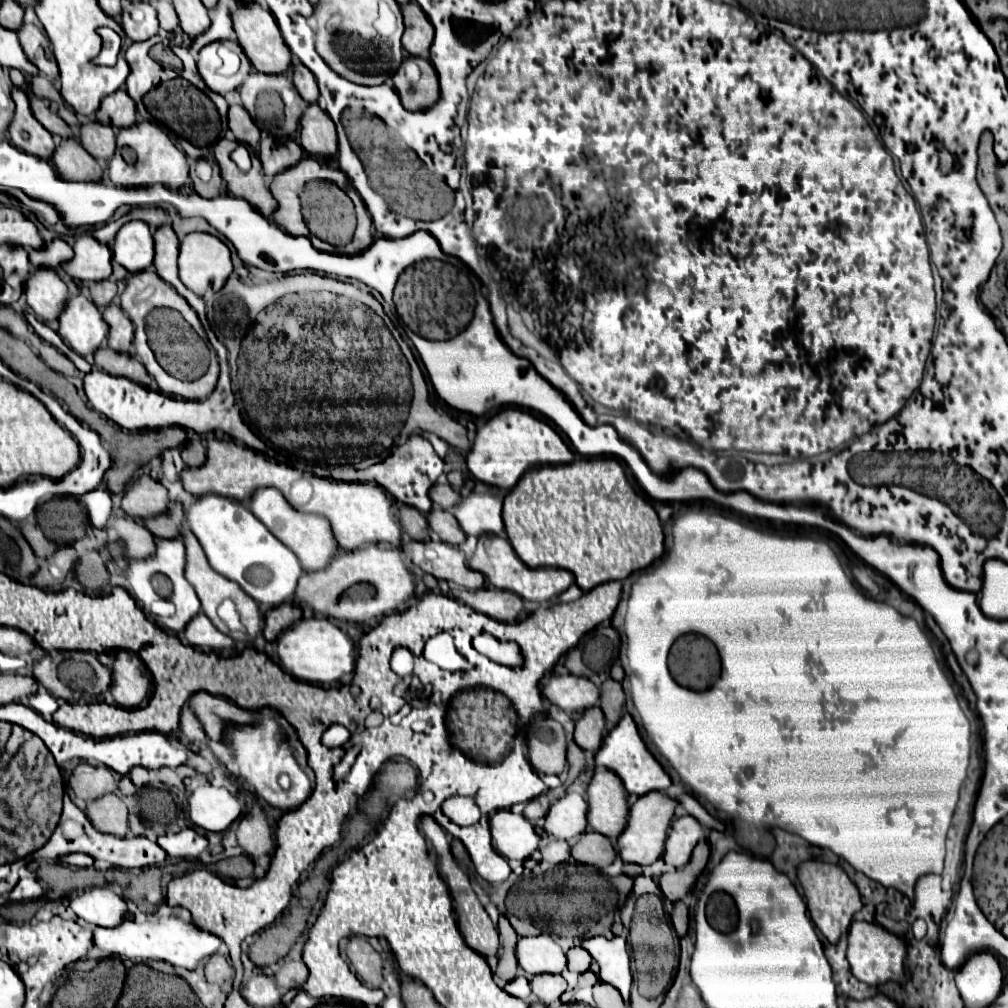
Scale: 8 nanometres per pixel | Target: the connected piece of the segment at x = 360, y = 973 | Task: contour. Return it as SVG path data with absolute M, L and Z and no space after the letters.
M355 936L349 938L344 947L352 972L362 982L370 982L374 988L382 982L382 958L367 941L367 938Z

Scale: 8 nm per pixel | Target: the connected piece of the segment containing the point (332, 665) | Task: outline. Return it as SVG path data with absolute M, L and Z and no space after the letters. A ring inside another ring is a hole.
M302 618L300 622L286 628L278 636L278 656L280 656L280 662L282 662L284 670L290 676L294 676L296 680L310 682L310 684L332 686L332 684L338 684L344 678L344 674L354 672L354 642L338 626L334 626L326 618Z

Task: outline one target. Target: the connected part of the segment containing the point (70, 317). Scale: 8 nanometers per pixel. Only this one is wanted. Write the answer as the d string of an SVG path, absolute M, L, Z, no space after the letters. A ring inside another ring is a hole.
M82 294L66 300L58 322L58 334L80 356L88 356L100 348L108 334L108 324L104 322L96 304Z

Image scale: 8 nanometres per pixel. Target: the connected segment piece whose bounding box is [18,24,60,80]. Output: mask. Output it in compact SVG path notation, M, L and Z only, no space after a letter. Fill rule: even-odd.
M22 24L18 30L18 38L28 60L36 64L38 70L44 72L50 80L56 80L60 76L60 70L58 70L56 58L52 56L48 36L34 24Z

